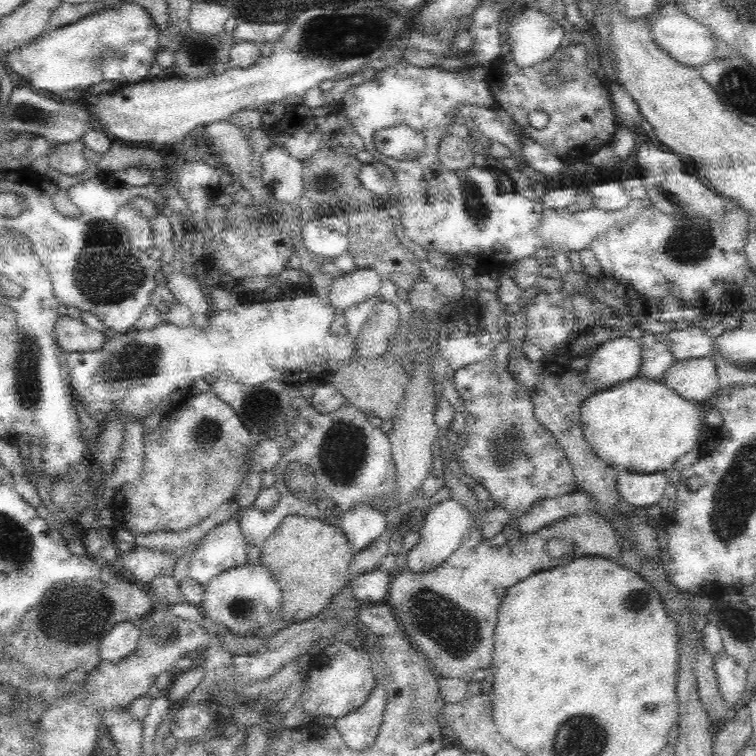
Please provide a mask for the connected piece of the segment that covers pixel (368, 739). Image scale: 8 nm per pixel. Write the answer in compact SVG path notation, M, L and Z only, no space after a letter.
M377 684L360 708L349 715L337 718L334 725L344 744L352 750L370 748L378 738L386 703L385 688Z

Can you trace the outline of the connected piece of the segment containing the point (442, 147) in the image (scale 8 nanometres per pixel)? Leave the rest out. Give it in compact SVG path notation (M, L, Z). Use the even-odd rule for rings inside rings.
M448 133L442 138L437 150L439 161L444 168L454 172L474 171L472 162L475 147L474 141L464 141Z

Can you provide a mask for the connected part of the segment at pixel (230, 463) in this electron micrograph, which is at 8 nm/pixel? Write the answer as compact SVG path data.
M204 391L190 396L177 411L168 418L166 429L147 434L144 448L144 470L140 480L116 489L110 510L105 514L111 518L115 528L126 528L134 536L153 530L179 531L194 526L214 512L223 502L234 498L234 492L243 483L246 474L245 456L254 438L242 424L232 407L214 391Z

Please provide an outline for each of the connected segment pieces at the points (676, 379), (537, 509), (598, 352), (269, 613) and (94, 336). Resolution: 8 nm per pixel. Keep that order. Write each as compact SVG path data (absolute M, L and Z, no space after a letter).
M694 358L688 361L675 361L662 380L670 390L686 400L707 400L718 384L718 372L713 360Z
M581 490L561 494L557 497L543 498L538 502L534 502L518 519L518 528L522 535L540 532L554 521L560 520L569 514L592 508L593 502L589 494Z
M626 337L608 340L589 352L586 383L602 391L638 376L642 366L640 346Z
M261 563L246 564L226 570L210 579L204 586L202 602L198 605L203 616L213 622L224 624L237 635L256 634L264 627L278 619L282 600L281 586L272 573Z
M60 315L55 324L55 338L58 346L67 353L98 350L107 338L68 315Z

